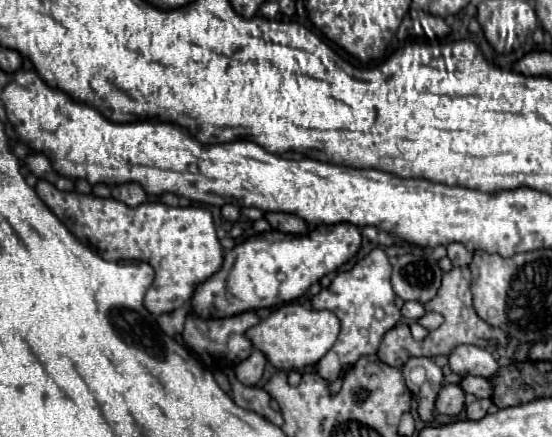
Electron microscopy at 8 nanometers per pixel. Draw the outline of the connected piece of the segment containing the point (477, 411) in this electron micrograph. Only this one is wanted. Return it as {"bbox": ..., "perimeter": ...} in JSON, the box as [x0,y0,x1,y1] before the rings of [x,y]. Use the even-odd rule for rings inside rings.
{"bbox":[467,399,491,419],"perimeter":[[[477,399],[467,407],[467,417],[469,419],[481,419],[487,415],[487,409],[491,405],[491,399]]]}

